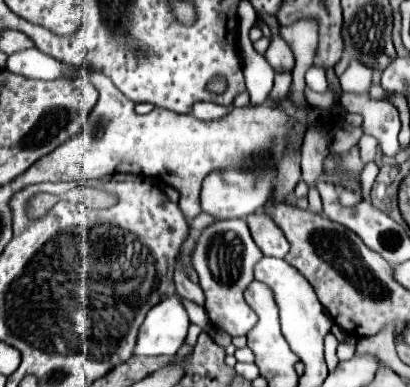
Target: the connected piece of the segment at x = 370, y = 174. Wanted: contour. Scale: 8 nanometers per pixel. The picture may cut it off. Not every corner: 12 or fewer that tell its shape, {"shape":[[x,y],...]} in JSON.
{"shape":[[369,161],[361,171],[361,195],[369,199],[379,167]]}

